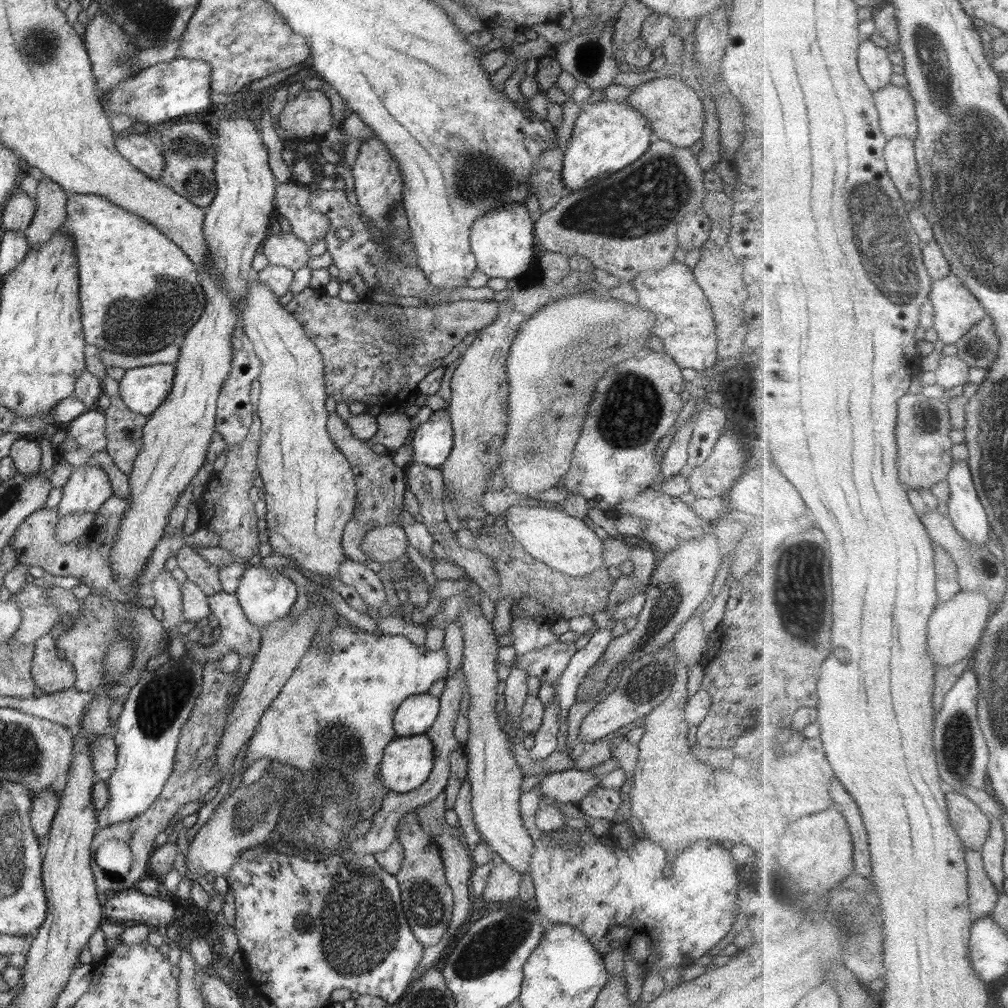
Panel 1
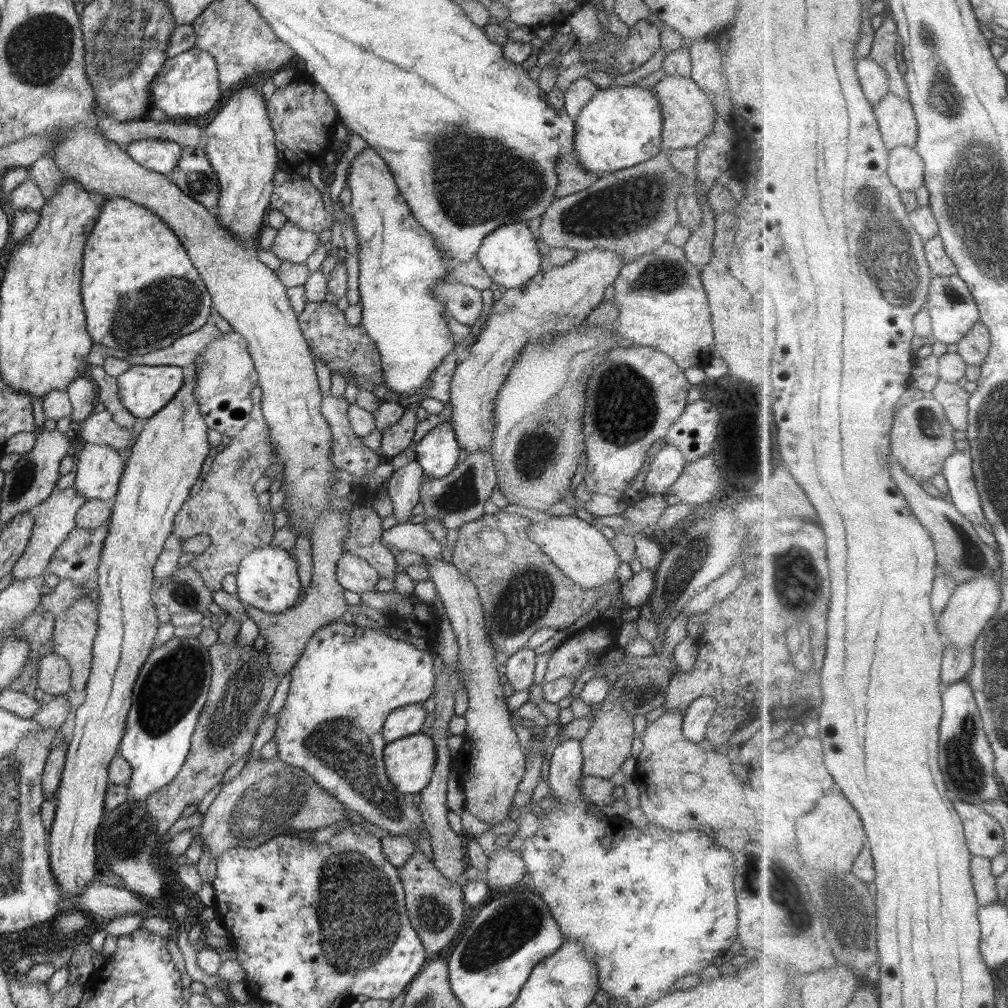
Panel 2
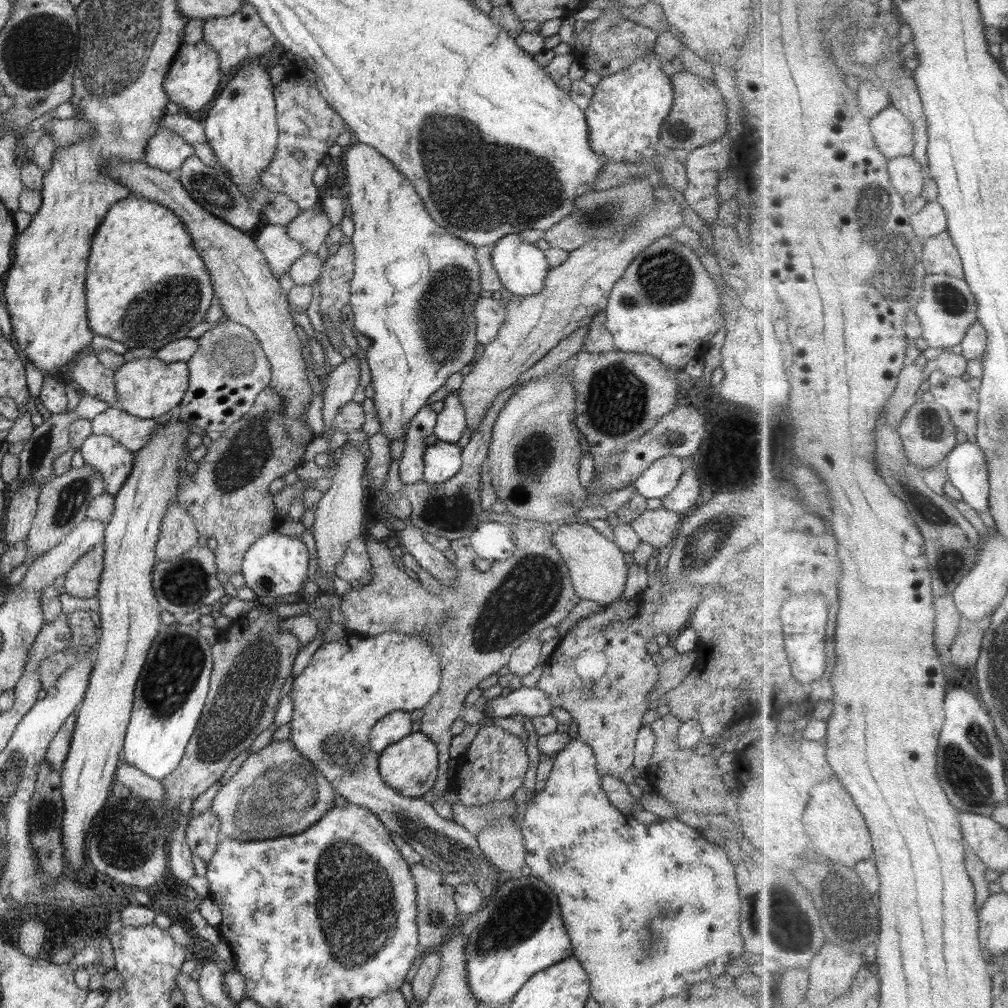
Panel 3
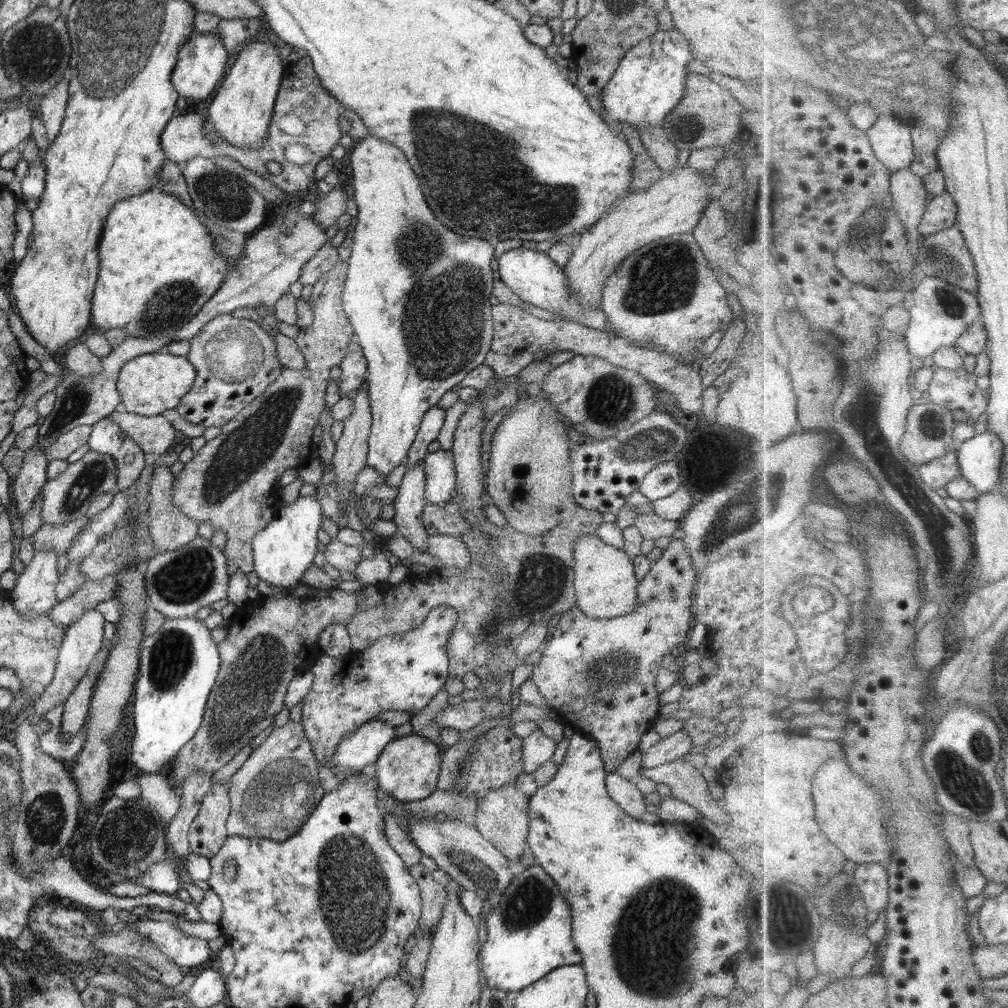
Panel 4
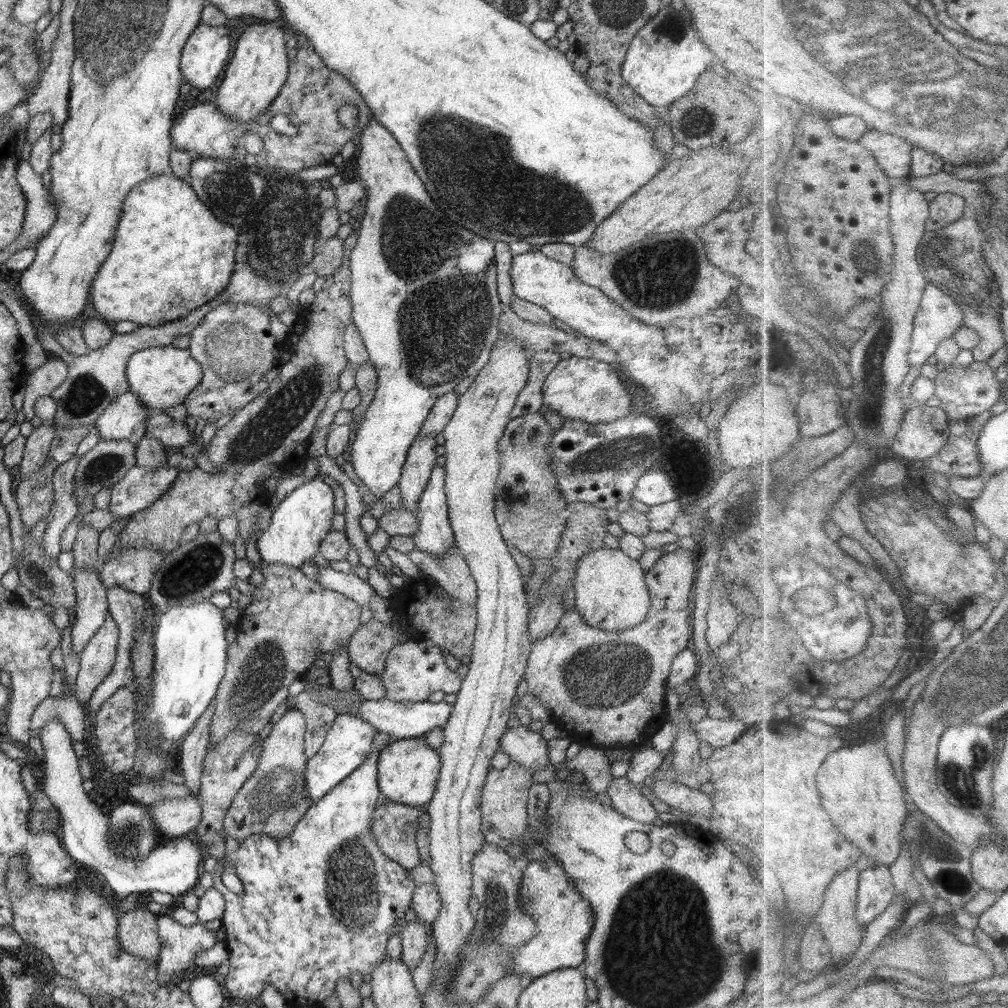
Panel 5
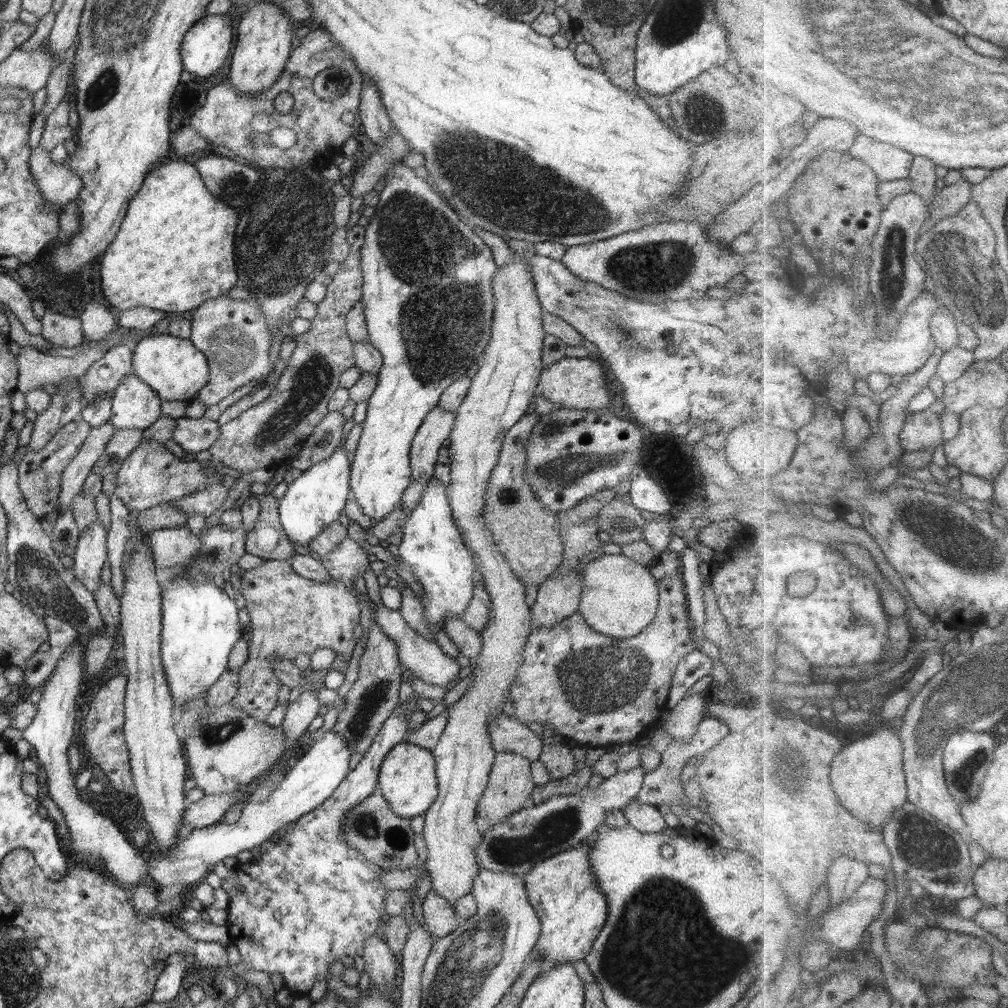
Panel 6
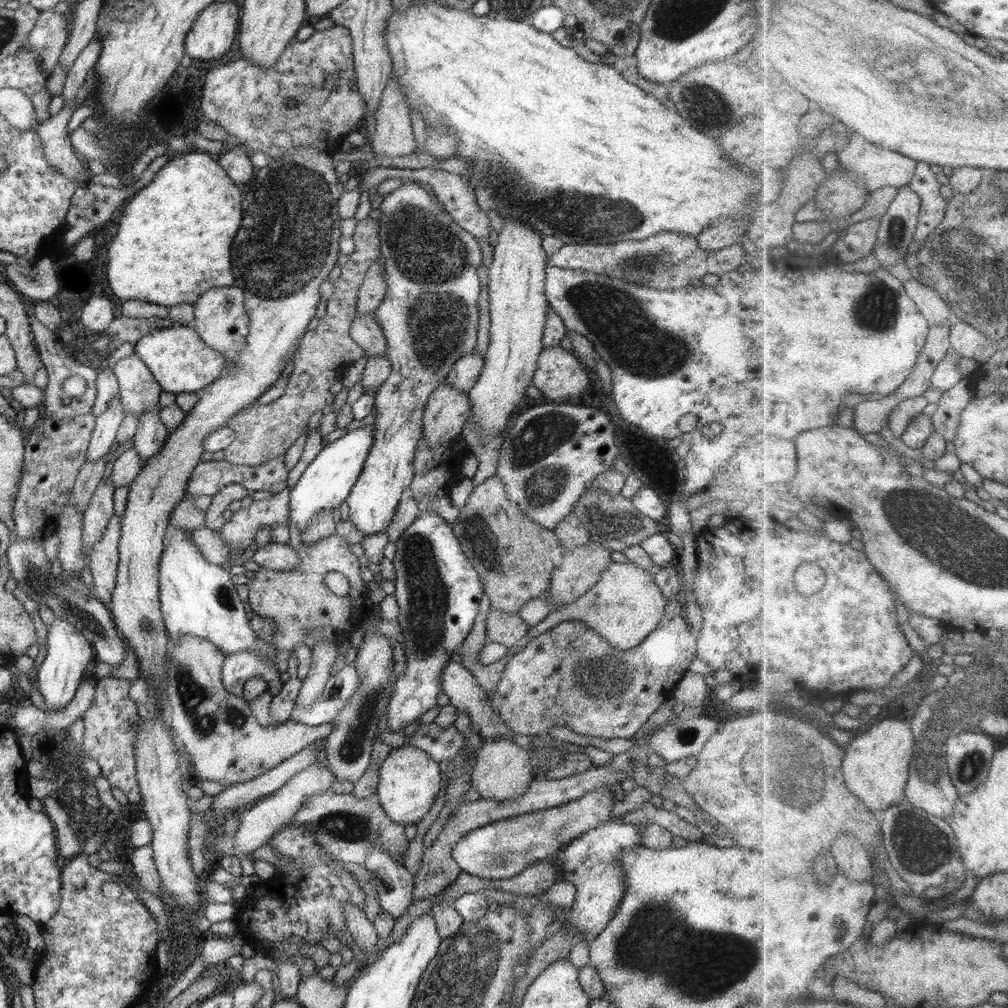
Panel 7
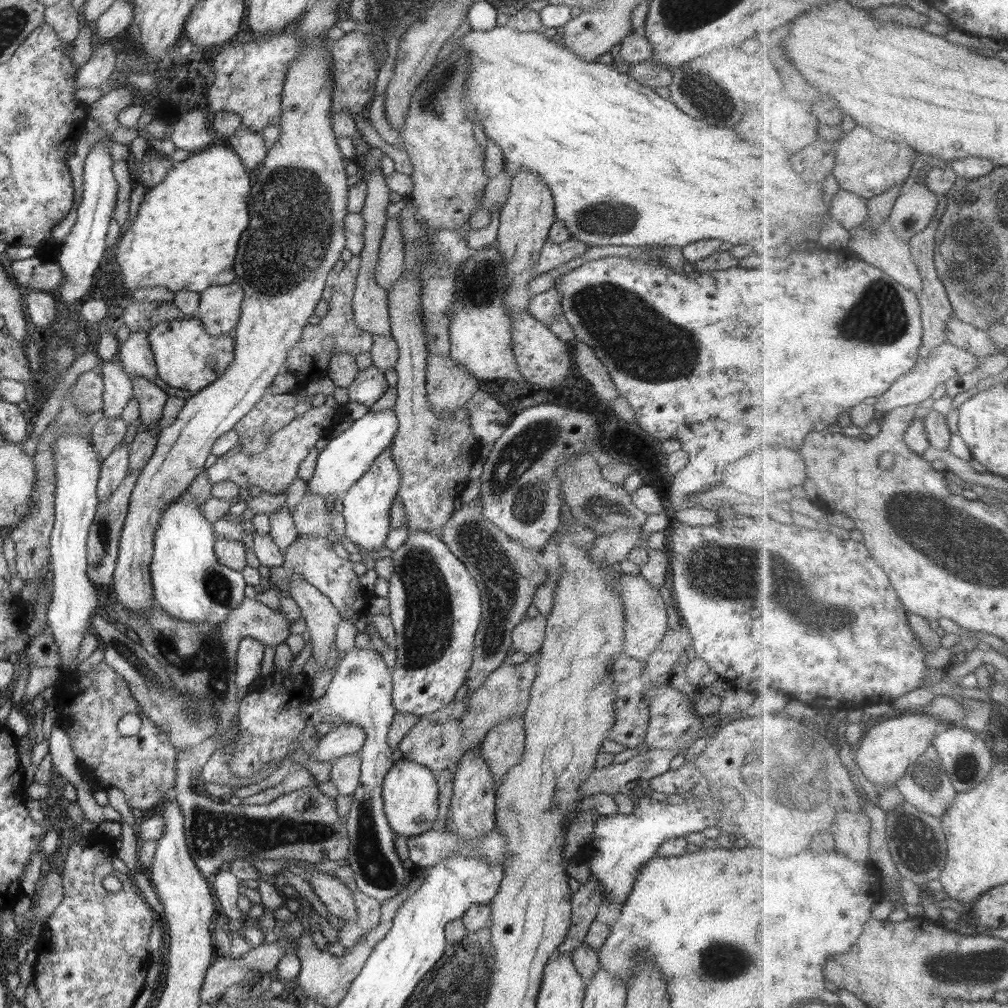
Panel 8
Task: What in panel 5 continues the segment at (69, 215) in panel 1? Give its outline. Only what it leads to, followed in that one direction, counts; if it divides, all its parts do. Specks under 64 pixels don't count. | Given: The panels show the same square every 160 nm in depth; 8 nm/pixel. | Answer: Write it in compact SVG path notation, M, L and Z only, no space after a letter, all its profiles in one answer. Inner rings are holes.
M163 174L133 185L122 203L112 252L92 281L90 293L94 310L110 324L129 320L140 327L156 327L185 318L226 290L236 268L239 232L214 218L210 209L200 202L188 179Z

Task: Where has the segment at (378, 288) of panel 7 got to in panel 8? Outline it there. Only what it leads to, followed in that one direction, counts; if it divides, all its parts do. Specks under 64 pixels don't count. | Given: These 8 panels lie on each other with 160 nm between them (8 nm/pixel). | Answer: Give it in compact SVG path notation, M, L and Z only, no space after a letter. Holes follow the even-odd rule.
M399 215L390 217L384 223L384 238L380 244L380 260L374 270L376 285L381 286L388 294L394 283L404 272L404 237L399 226Z

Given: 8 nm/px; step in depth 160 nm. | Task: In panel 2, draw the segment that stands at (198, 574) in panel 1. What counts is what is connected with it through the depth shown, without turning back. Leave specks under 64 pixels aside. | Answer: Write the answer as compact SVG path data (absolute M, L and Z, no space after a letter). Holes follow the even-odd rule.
M252 391L254 410L246 426L230 440L230 445L218 453L212 461L211 471L203 480L201 491L189 496L176 514L173 533L187 539L196 534L208 534L211 544L202 554L192 557L188 564L200 573L206 586L212 591L223 587L223 578L235 573L240 561L253 550L270 545L275 537L274 514L261 507L254 492L254 484L264 471L275 462L275 450L271 446L270 431L261 409L263 391Z

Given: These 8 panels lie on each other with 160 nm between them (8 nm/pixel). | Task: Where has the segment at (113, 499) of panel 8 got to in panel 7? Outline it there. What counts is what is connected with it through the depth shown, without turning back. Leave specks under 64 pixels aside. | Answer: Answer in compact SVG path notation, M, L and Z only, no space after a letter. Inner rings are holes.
M114 514L108 523L103 537L93 544L93 549L88 556L88 568L90 568L97 599L109 608L112 591L117 577L119 557L119 538L121 535L121 520Z

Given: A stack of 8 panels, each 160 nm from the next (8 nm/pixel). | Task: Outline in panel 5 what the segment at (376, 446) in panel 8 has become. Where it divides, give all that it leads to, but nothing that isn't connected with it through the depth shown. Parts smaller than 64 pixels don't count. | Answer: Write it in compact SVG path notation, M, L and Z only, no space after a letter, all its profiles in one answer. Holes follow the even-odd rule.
M314 478L293 490L273 511L269 526L259 534L256 542L261 560L300 568L313 560L320 543L331 531L335 516L334 493L325 481Z

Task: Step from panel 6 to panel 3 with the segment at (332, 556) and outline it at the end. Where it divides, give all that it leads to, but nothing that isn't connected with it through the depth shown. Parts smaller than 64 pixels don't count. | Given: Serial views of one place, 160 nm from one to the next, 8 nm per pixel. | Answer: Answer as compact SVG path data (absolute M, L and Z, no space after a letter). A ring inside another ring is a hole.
M262 610L256 622L244 626L234 626L232 622L226 629L219 632L218 640L211 646L213 654L213 671L210 677L210 690L202 717L197 725L196 732L186 746L184 757L180 764L162 782L164 787L163 810L167 813L177 813L179 804L185 798L196 799L220 781L230 762L241 752L250 749L254 740L274 722L275 714L280 702L280 691L285 680L292 674L292 666L303 644L291 632L281 631L281 622L287 618L280 618Z

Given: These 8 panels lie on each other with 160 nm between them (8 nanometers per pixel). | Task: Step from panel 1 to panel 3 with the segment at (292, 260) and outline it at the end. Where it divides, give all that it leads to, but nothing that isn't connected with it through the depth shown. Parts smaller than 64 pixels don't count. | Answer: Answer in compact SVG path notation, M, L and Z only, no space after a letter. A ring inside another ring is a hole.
M322 207L302 210L296 218L286 225L286 233L298 241L306 253L317 252L326 241L332 225Z

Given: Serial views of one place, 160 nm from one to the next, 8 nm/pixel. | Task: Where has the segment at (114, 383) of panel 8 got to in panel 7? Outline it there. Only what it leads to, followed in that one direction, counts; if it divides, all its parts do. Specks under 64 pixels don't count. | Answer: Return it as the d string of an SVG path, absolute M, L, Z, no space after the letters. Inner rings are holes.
M119 396L114 400L110 399L105 411L95 420L95 427L92 429L86 451L87 460L100 460L111 452L111 448L117 442L119 426L125 416Z

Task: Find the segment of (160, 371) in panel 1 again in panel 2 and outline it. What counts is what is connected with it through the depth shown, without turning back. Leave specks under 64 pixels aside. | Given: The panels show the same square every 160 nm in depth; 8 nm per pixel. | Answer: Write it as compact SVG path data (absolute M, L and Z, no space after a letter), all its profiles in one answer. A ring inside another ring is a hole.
M131 366L117 378L120 402L136 418L150 418L168 404L168 401L183 388L187 370L178 366Z

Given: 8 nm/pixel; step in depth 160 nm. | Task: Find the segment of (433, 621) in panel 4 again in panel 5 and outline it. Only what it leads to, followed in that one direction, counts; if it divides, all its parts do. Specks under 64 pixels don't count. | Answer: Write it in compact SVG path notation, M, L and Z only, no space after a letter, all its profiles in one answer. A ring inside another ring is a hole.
M418 638L408 639L394 646L386 657L383 673L377 677L384 685L385 698L406 703L428 701L428 696L438 690L442 690L445 694L456 694L462 684L458 673L448 669L441 649L431 640Z

